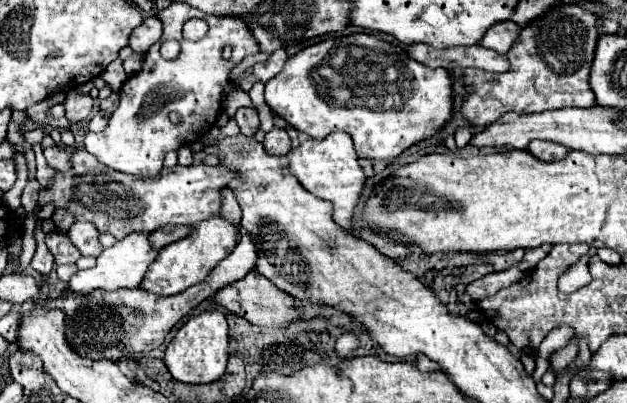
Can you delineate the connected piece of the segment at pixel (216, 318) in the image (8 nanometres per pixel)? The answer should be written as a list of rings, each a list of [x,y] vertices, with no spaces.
[[[202,311],[192,315],[166,347],[164,363],[172,377],[182,383],[212,383],[226,371],[228,361],[228,323],[222,311]]]

